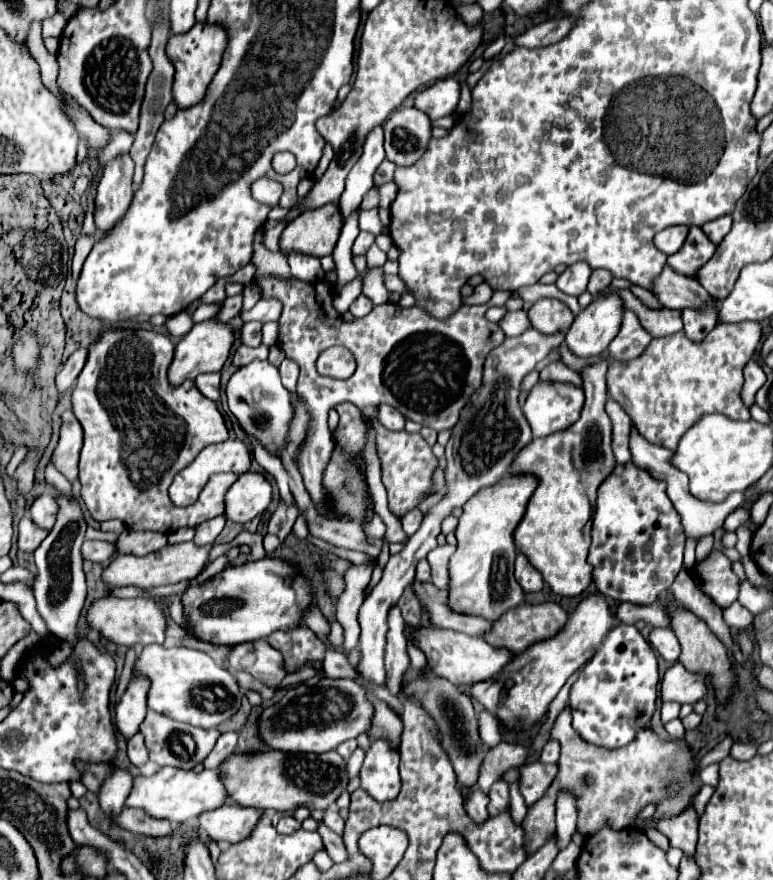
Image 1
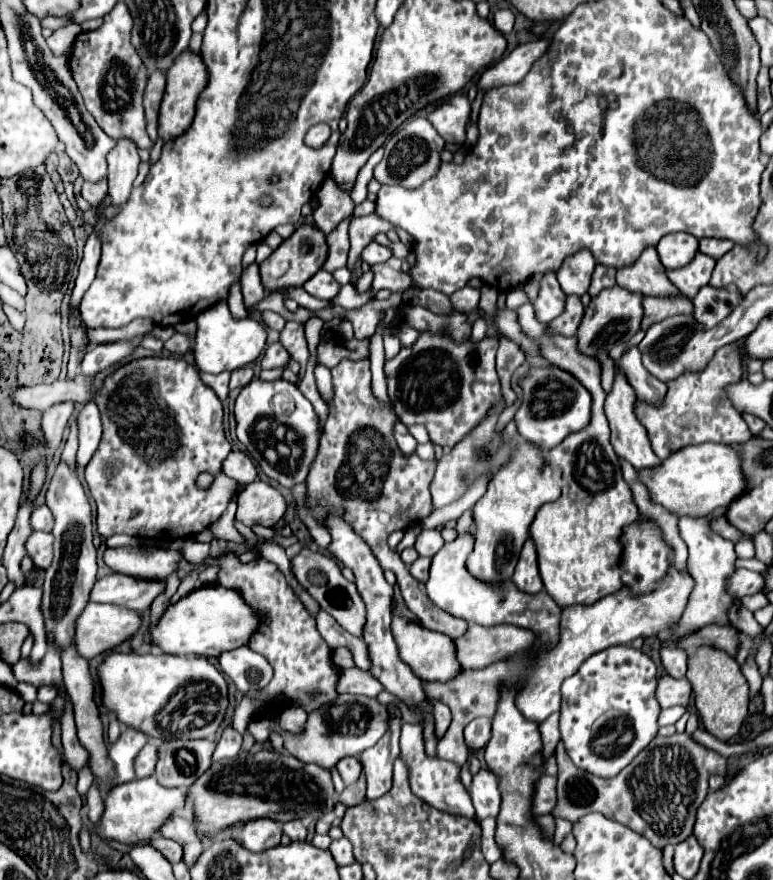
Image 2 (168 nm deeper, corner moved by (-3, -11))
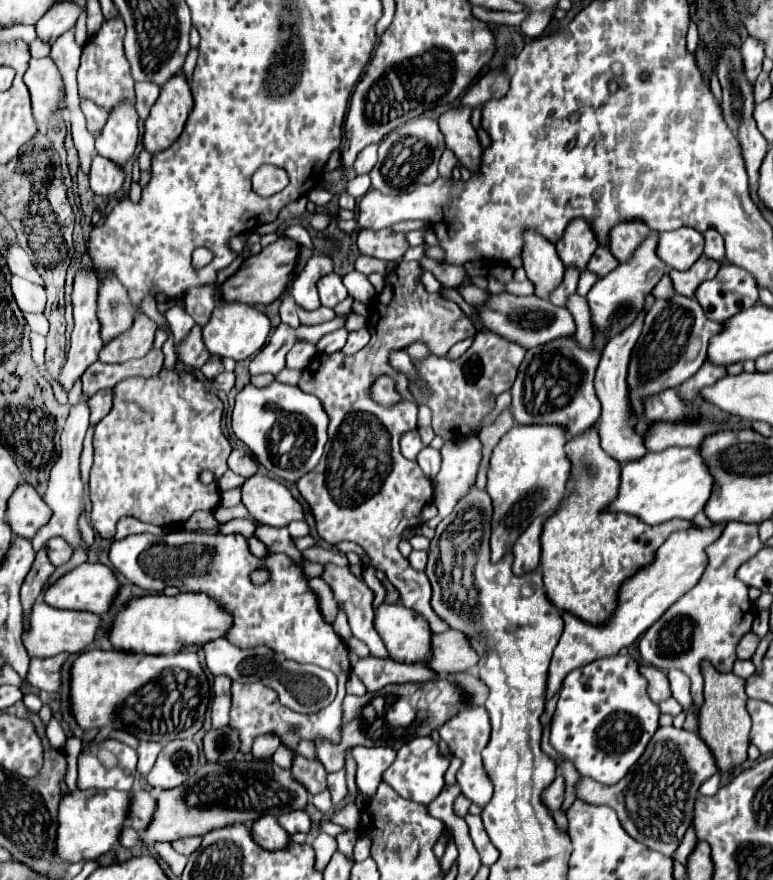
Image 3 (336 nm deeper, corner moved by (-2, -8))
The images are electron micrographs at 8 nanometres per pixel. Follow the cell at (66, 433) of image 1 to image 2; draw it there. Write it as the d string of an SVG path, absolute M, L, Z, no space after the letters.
M89 402L79 412L79 450L77 450L77 466L85 468L91 456L95 454L101 440L101 412L97 404Z

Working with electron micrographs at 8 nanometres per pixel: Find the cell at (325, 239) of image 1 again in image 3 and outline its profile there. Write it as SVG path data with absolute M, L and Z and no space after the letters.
M280 237L276 243L264 247L258 255L252 255L250 259L246 259L242 263L242 267L236 271L236 275L230 277L222 285L224 299L230 301L230 303L242 301L242 303L248 303L248 305L254 305L254 303L268 305L268 303L276 301L286 291L286 287L294 281L298 251L300 251L300 245L290 237Z

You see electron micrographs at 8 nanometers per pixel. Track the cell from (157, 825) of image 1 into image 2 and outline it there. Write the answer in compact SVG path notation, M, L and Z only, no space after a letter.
M157 836L157 838L151 840L151 846L157 848L169 862L181 862L183 860L183 848L177 842L173 842L173 840Z

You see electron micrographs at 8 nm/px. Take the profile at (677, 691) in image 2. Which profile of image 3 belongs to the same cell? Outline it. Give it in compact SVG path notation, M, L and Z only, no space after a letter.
M640 665L640 673L648 681L648 695L650 695L650 699L654 703L660 703L660 701L672 697L668 677L666 677L666 673L662 669L656 669L652 665Z

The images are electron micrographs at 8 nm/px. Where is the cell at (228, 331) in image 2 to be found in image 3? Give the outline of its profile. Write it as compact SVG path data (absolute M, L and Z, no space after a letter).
M228 303L212 311L208 325L204 325L202 329L202 341L210 353L220 357L230 357L234 361L242 361L262 349L268 333L270 333L270 321L264 313L260 313L258 309L246 303Z

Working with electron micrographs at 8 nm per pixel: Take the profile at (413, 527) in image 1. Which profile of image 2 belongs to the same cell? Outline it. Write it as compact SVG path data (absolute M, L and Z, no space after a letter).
M423 530L419 536L417 536L417 542L415 542L415 550L419 556L433 556L439 548L441 548L443 538L437 530Z

